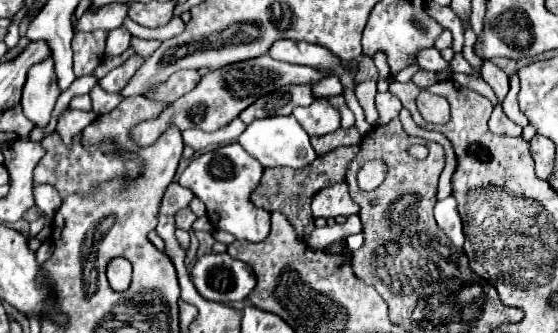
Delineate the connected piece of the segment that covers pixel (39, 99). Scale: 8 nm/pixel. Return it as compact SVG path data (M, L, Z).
M49 58L41 64L35 64L29 70L29 76L23 88L21 108L37 128L45 128L51 120L51 112L55 108L57 96L59 96L59 90L57 90L55 72L53 72L53 60Z

